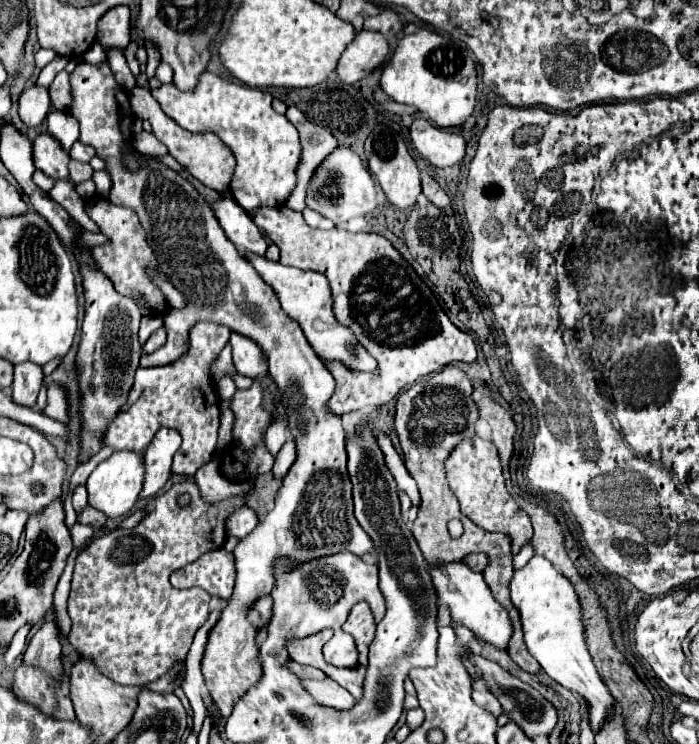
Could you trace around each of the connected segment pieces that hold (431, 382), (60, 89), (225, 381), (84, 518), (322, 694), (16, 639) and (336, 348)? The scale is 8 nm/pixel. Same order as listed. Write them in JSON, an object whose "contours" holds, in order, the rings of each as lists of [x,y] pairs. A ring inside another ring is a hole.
{"contours":[[[[447,366],[439,374],[419,380],[409,390],[405,390],[397,400],[397,414],[395,414],[395,430],[401,440],[401,450],[405,454],[405,466],[411,474],[411,478],[417,482],[421,504],[419,504],[419,516],[413,524],[413,536],[429,564],[447,564],[455,560],[463,560],[469,554],[485,552],[489,558],[487,568],[483,570],[483,578],[487,586],[493,592],[493,598],[509,612],[509,618],[513,622],[513,636],[509,640],[509,656],[511,660],[525,672],[537,674],[541,666],[537,660],[527,652],[523,642],[523,628],[519,620],[517,608],[513,608],[509,600],[507,584],[513,576],[513,552],[511,552],[511,538],[505,534],[491,534],[477,524],[473,524],[469,518],[465,518],[459,510],[459,502],[455,494],[447,486],[445,478],[445,460],[453,448],[453,444],[461,442],[463,438],[475,436],[475,420],[477,420],[477,406],[471,400],[471,382],[457,366]],[[451,518],[459,518],[463,522],[463,536],[451,538],[447,532],[447,522]]],[[[63,70],[55,76],[55,80],[49,86],[49,96],[51,96],[51,104],[57,110],[67,110],[69,106],[69,74]]],[[[221,378],[219,380],[219,384],[217,384],[217,394],[219,394],[219,400],[221,402],[225,402],[225,400],[229,400],[233,394],[235,394],[235,390],[237,390],[237,386],[233,384],[233,380],[231,378]]],[[[87,506],[87,508],[77,516],[77,522],[79,522],[79,524],[93,526],[93,528],[97,530],[97,528],[101,528],[101,526],[107,522],[107,518],[103,518],[101,512],[95,512],[95,508],[89,508],[89,506]]],[[[331,678],[303,680],[301,684],[303,684],[305,692],[313,698],[313,702],[319,706],[333,708],[333,710],[349,710],[355,704],[355,698]]],[[[25,626],[25,628],[21,628],[15,636],[13,636],[13,642],[11,642],[11,646],[7,648],[7,652],[5,652],[5,666],[11,666],[13,662],[15,662],[15,658],[19,658],[21,654],[23,654],[23,650],[25,650],[25,640],[27,640],[27,634],[31,632],[31,626]]],[[[243,252],[243,256],[253,264],[257,274],[273,288],[273,292],[277,294],[285,314],[301,326],[309,344],[313,346],[313,350],[321,358],[341,360],[343,364],[347,364],[353,370],[375,370],[377,368],[377,360],[373,356],[369,356],[365,352],[365,348],[361,348],[361,344],[355,340],[353,332],[349,332],[349,328],[337,324],[337,320],[333,316],[331,288],[329,288],[329,282],[325,280],[323,274],[311,272],[311,270],[309,272],[297,270],[293,266],[283,266],[279,262],[269,262],[267,258],[253,254],[253,252]]]]}

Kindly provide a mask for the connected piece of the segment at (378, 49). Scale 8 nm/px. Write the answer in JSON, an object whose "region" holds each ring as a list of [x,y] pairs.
{"region":[[[363,30],[345,48],[345,52],[341,54],[341,58],[337,62],[335,72],[341,82],[353,84],[353,82],[365,78],[377,66],[381,66],[387,60],[387,54],[389,54],[387,38],[377,32]]]}

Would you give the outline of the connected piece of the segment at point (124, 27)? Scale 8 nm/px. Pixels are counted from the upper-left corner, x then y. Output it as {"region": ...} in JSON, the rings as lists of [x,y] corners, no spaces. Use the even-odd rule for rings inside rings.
{"region":[[[115,6],[97,22],[97,42],[103,48],[125,48],[131,40],[131,10]]]}

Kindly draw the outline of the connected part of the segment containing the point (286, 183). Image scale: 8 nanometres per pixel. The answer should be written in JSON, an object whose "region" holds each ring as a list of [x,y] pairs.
{"region":[[[203,72],[193,90],[179,90],[175,84],[163,84],[153,90],[161,110],[181,128],[193,134],[217,134],[237,156],[237,168],[229,184],[233,200],[251,214],[263,206],[283,206],[297,186],[297,166],[301,162],[301,140],[297,128],[271,106],[273,96],[259,88],[239,82],[227,82],[215,74]]]}

